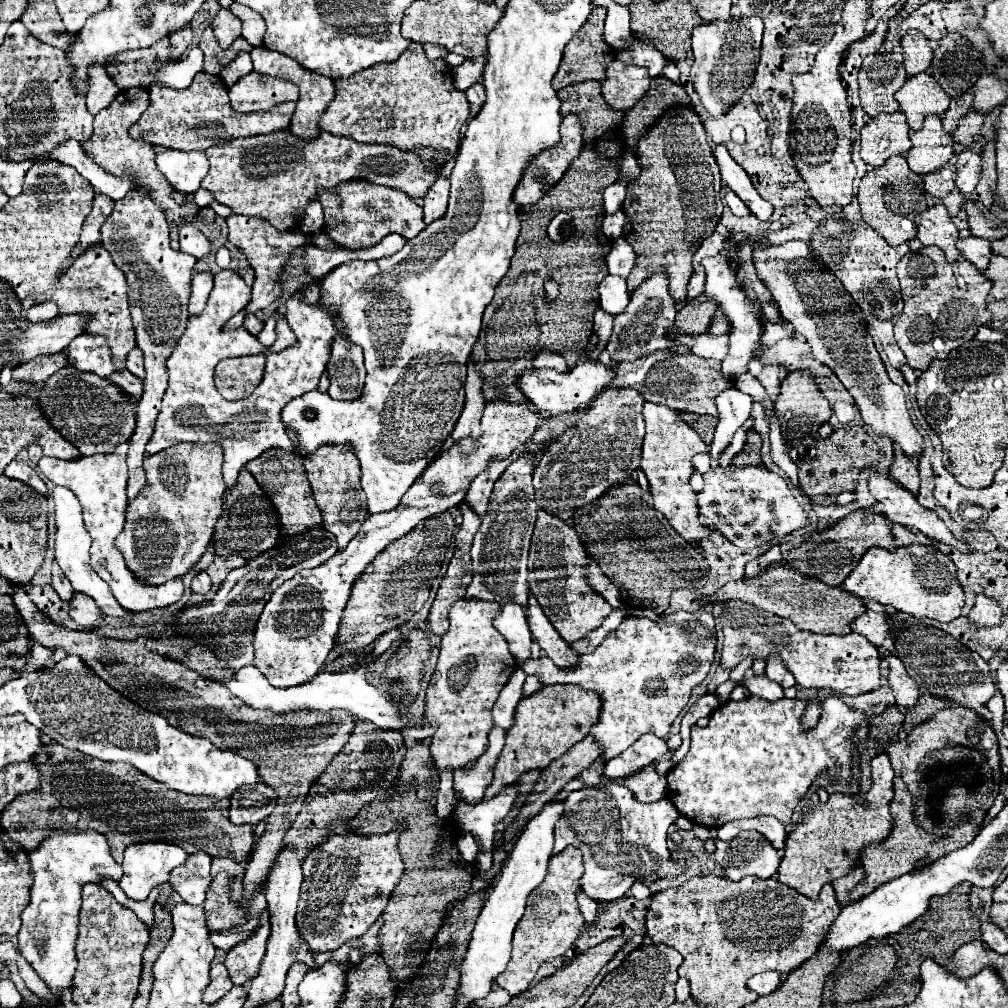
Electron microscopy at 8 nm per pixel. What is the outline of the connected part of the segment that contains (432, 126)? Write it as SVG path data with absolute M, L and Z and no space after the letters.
M410 43L410 47L392 63L378 63L376 67L368 67L352 75L352 79L334 79L336 97L320 117L320 129L352 137L360 143L384 143L396 145L402 151L416 151L420 159L424 159L424 167L442 169L450 159L458 155L460 145L460 127L466 123L470 109L468 99L462 91L458 91L452 83L452 69L444 59L430 61L424 55L422 45Z

